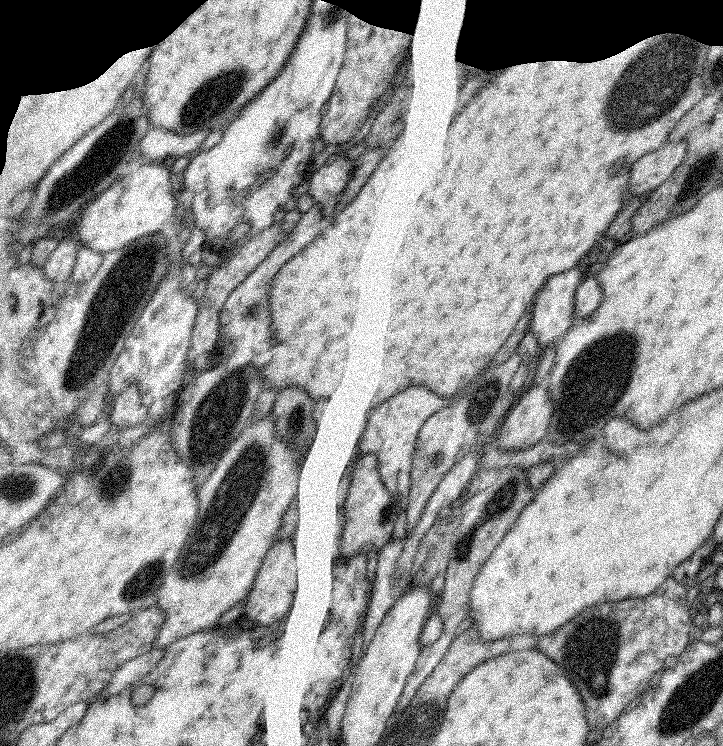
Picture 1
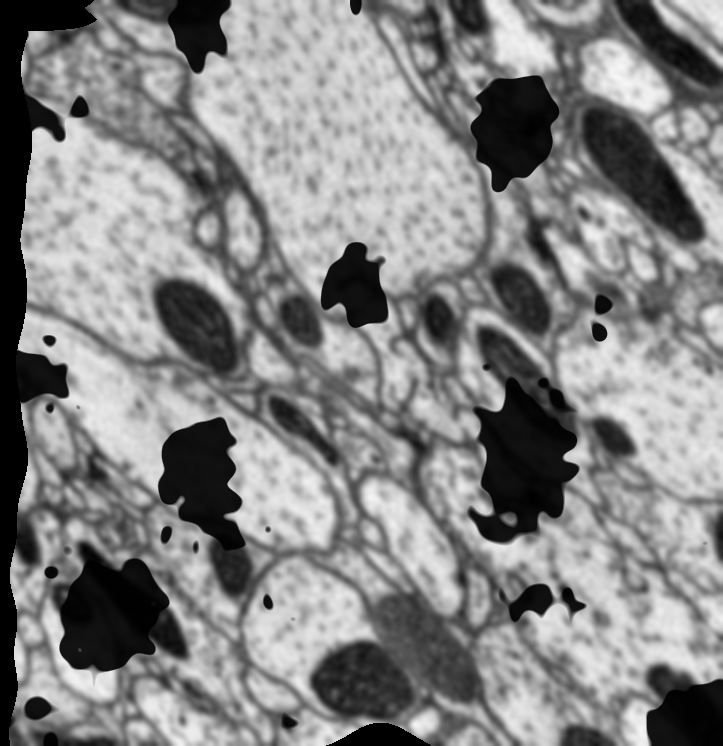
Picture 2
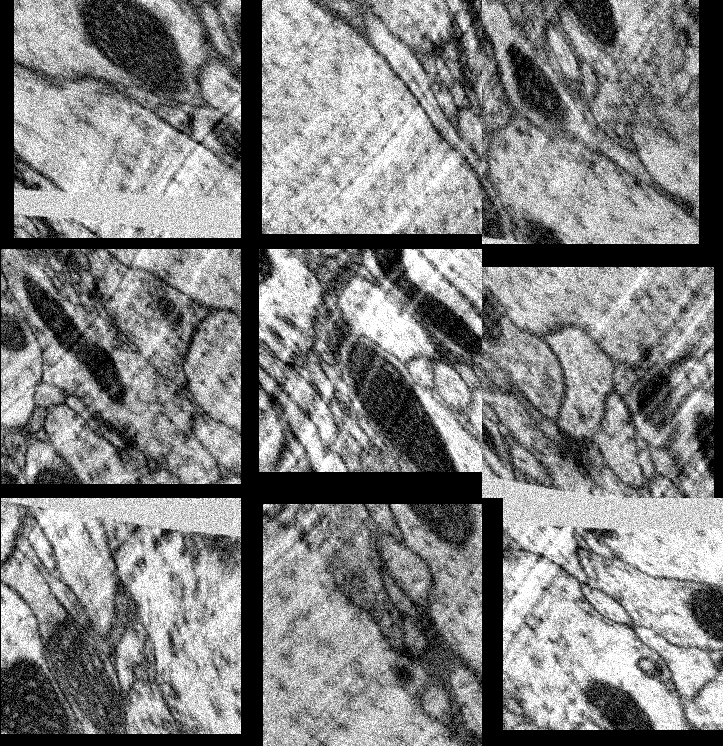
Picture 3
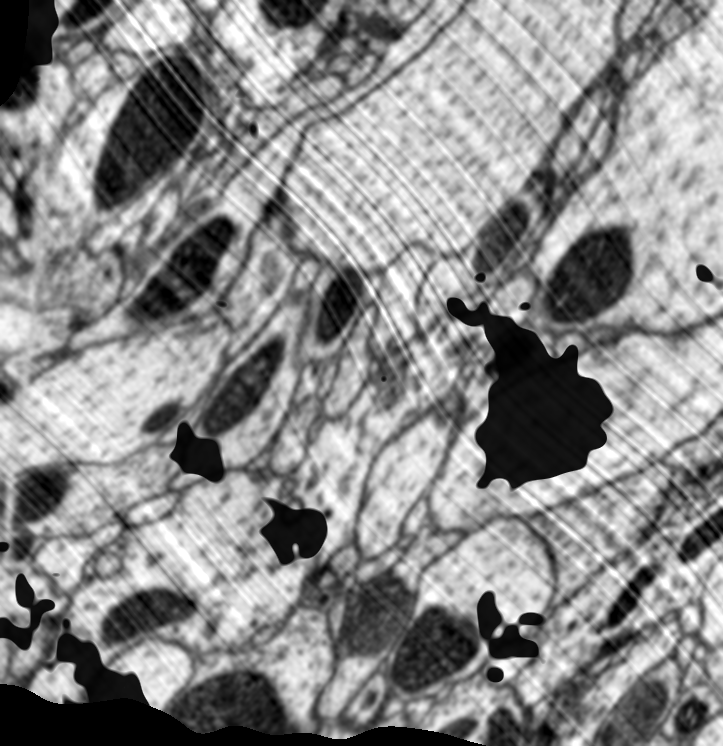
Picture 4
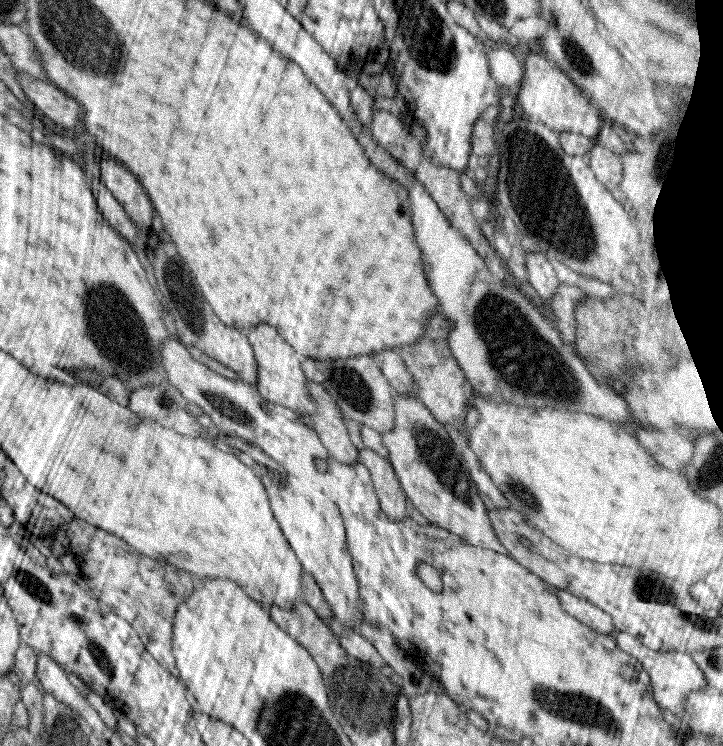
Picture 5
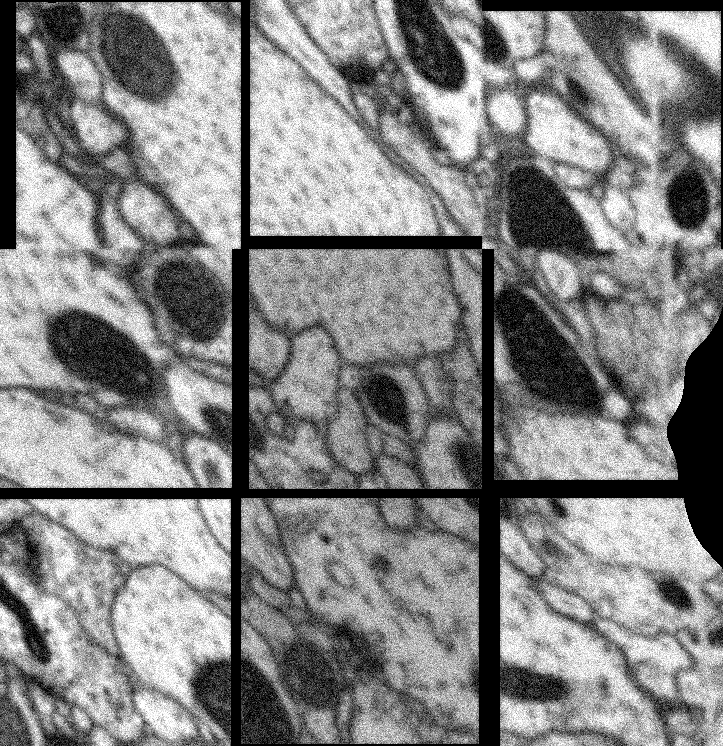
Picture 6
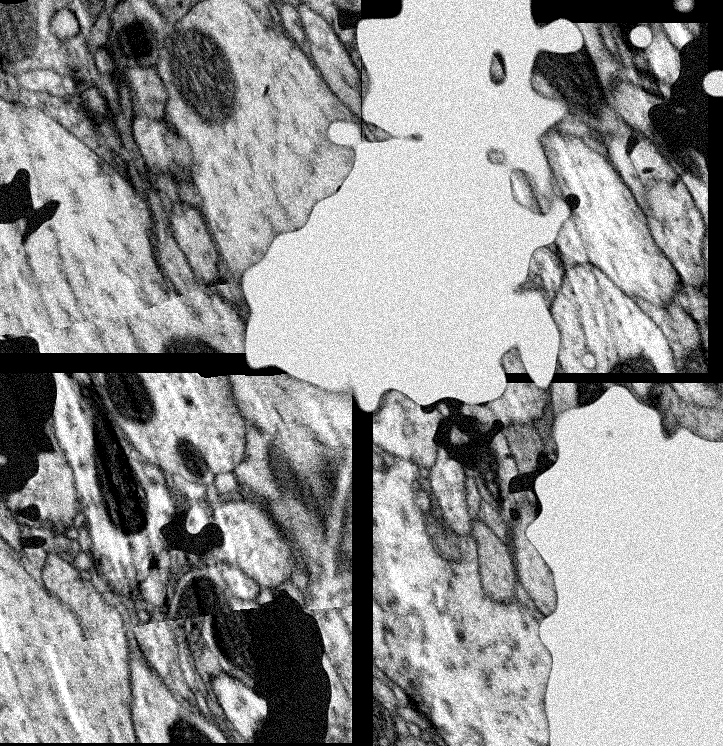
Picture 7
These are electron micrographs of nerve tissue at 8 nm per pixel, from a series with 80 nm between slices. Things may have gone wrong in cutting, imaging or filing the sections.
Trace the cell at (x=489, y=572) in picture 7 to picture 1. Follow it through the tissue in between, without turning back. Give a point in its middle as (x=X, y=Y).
(x=276, y=582)

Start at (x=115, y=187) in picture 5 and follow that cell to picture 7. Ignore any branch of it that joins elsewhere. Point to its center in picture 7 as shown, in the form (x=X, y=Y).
(x=194, y=237)

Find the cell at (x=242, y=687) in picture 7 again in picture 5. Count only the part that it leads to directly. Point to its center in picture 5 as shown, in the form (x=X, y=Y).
(x=540, y=272)

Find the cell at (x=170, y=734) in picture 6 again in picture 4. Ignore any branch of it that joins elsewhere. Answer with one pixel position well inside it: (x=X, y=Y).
(x=505, y=663)

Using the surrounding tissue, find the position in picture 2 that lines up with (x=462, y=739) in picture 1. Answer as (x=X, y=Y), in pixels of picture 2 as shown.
(x=345, y=636)

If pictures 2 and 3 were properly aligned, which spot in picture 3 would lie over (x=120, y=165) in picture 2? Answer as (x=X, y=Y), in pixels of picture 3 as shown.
(x=322, y=631)

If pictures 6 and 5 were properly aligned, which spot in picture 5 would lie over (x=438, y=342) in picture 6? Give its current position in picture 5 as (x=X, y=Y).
(x=411, y=343)

